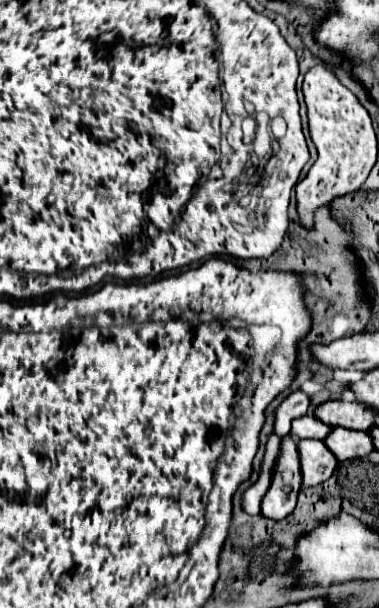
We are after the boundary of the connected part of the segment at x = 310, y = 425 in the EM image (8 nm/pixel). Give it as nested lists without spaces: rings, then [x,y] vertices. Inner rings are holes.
[[[302,416],[302,418],[296,418],[292,422],[290,434],[296,436],[296,438],[316,438],[316,440],[324,440],[330,430],[332,428],[326,426],[324,422],[320,422],[318,418],[314,418],[314,416]]]

